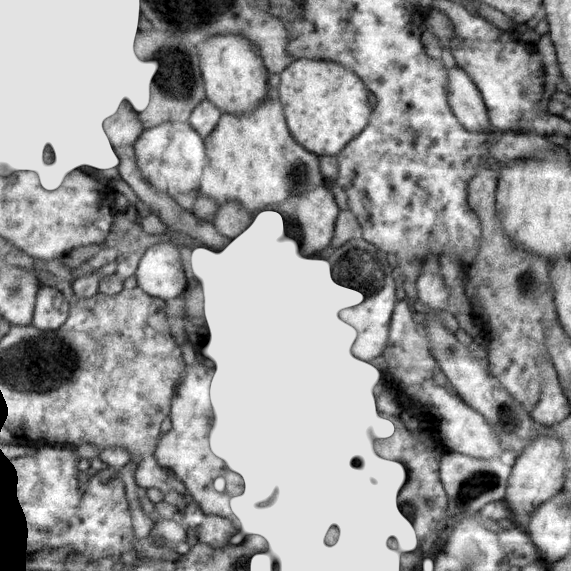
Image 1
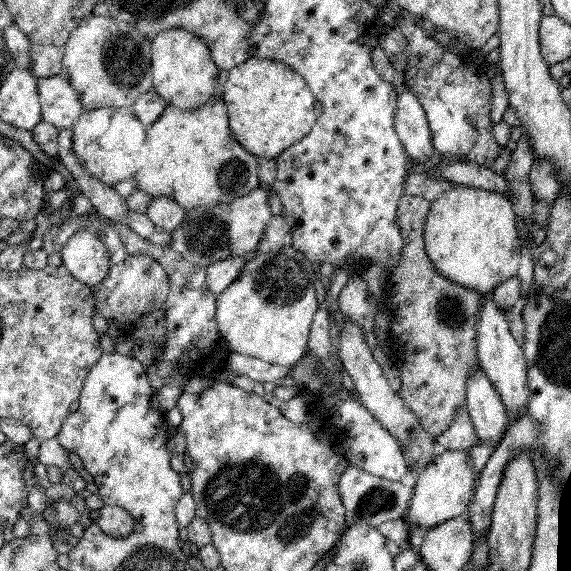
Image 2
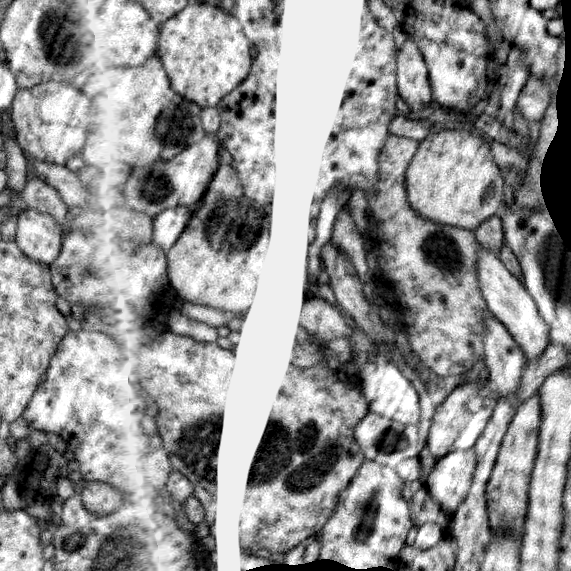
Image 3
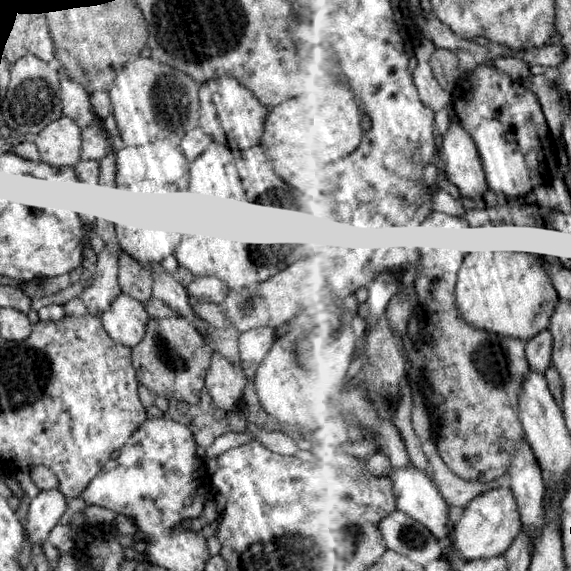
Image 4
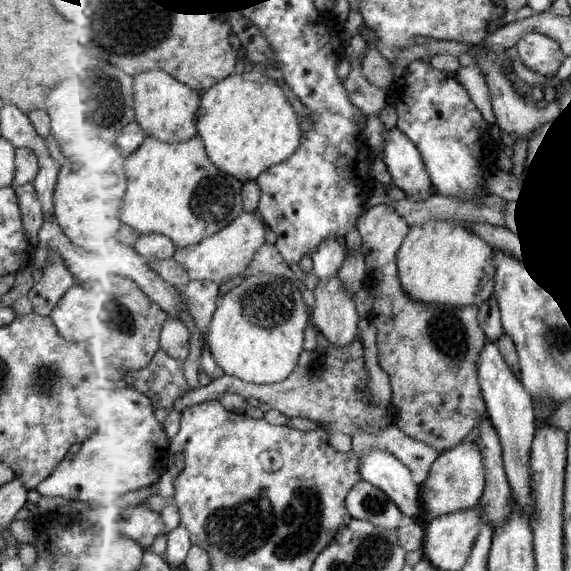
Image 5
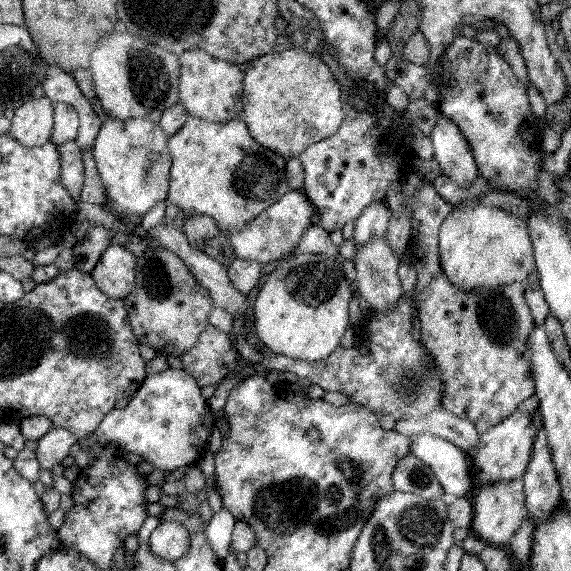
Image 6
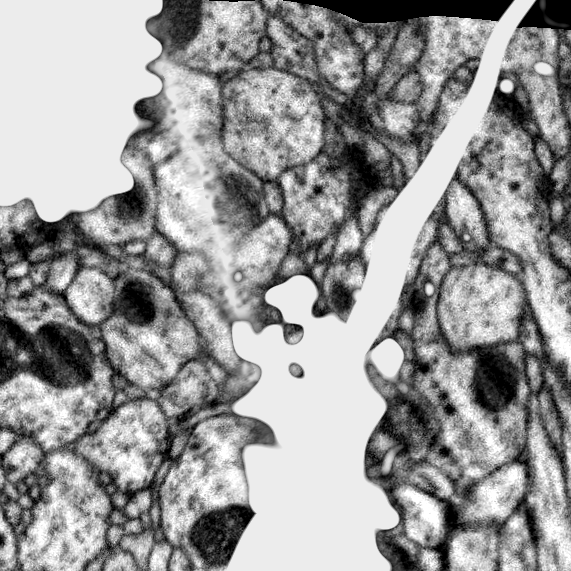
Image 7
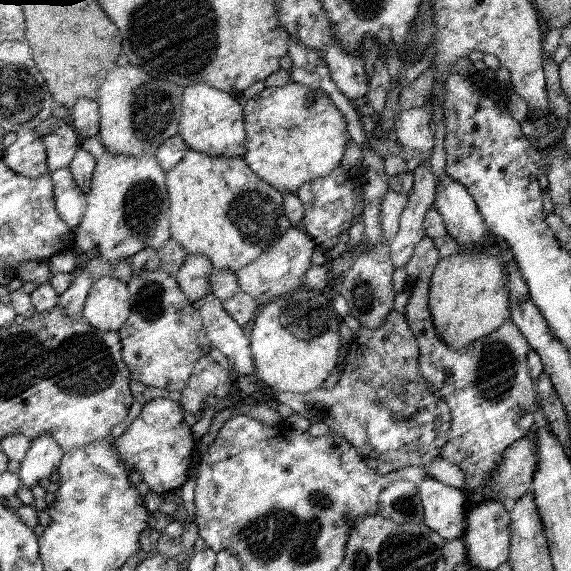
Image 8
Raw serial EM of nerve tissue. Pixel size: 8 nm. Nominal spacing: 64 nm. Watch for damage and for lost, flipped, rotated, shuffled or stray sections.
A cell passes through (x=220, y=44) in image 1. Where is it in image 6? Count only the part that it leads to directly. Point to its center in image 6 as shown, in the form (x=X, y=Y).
(x=211, y=90)

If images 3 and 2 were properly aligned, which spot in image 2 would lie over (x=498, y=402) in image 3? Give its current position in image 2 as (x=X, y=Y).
(x=485, y=467)

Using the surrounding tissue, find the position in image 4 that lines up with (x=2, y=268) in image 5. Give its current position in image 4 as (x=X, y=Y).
(x=57, y=270)

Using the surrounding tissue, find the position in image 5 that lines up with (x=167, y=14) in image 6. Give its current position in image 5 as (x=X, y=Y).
(x=125, y=37)

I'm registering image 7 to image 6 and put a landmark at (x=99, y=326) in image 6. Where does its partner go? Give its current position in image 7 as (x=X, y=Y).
(x=70, y=345)

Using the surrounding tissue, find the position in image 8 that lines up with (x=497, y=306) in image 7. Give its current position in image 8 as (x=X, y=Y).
(x=490, y=290)

